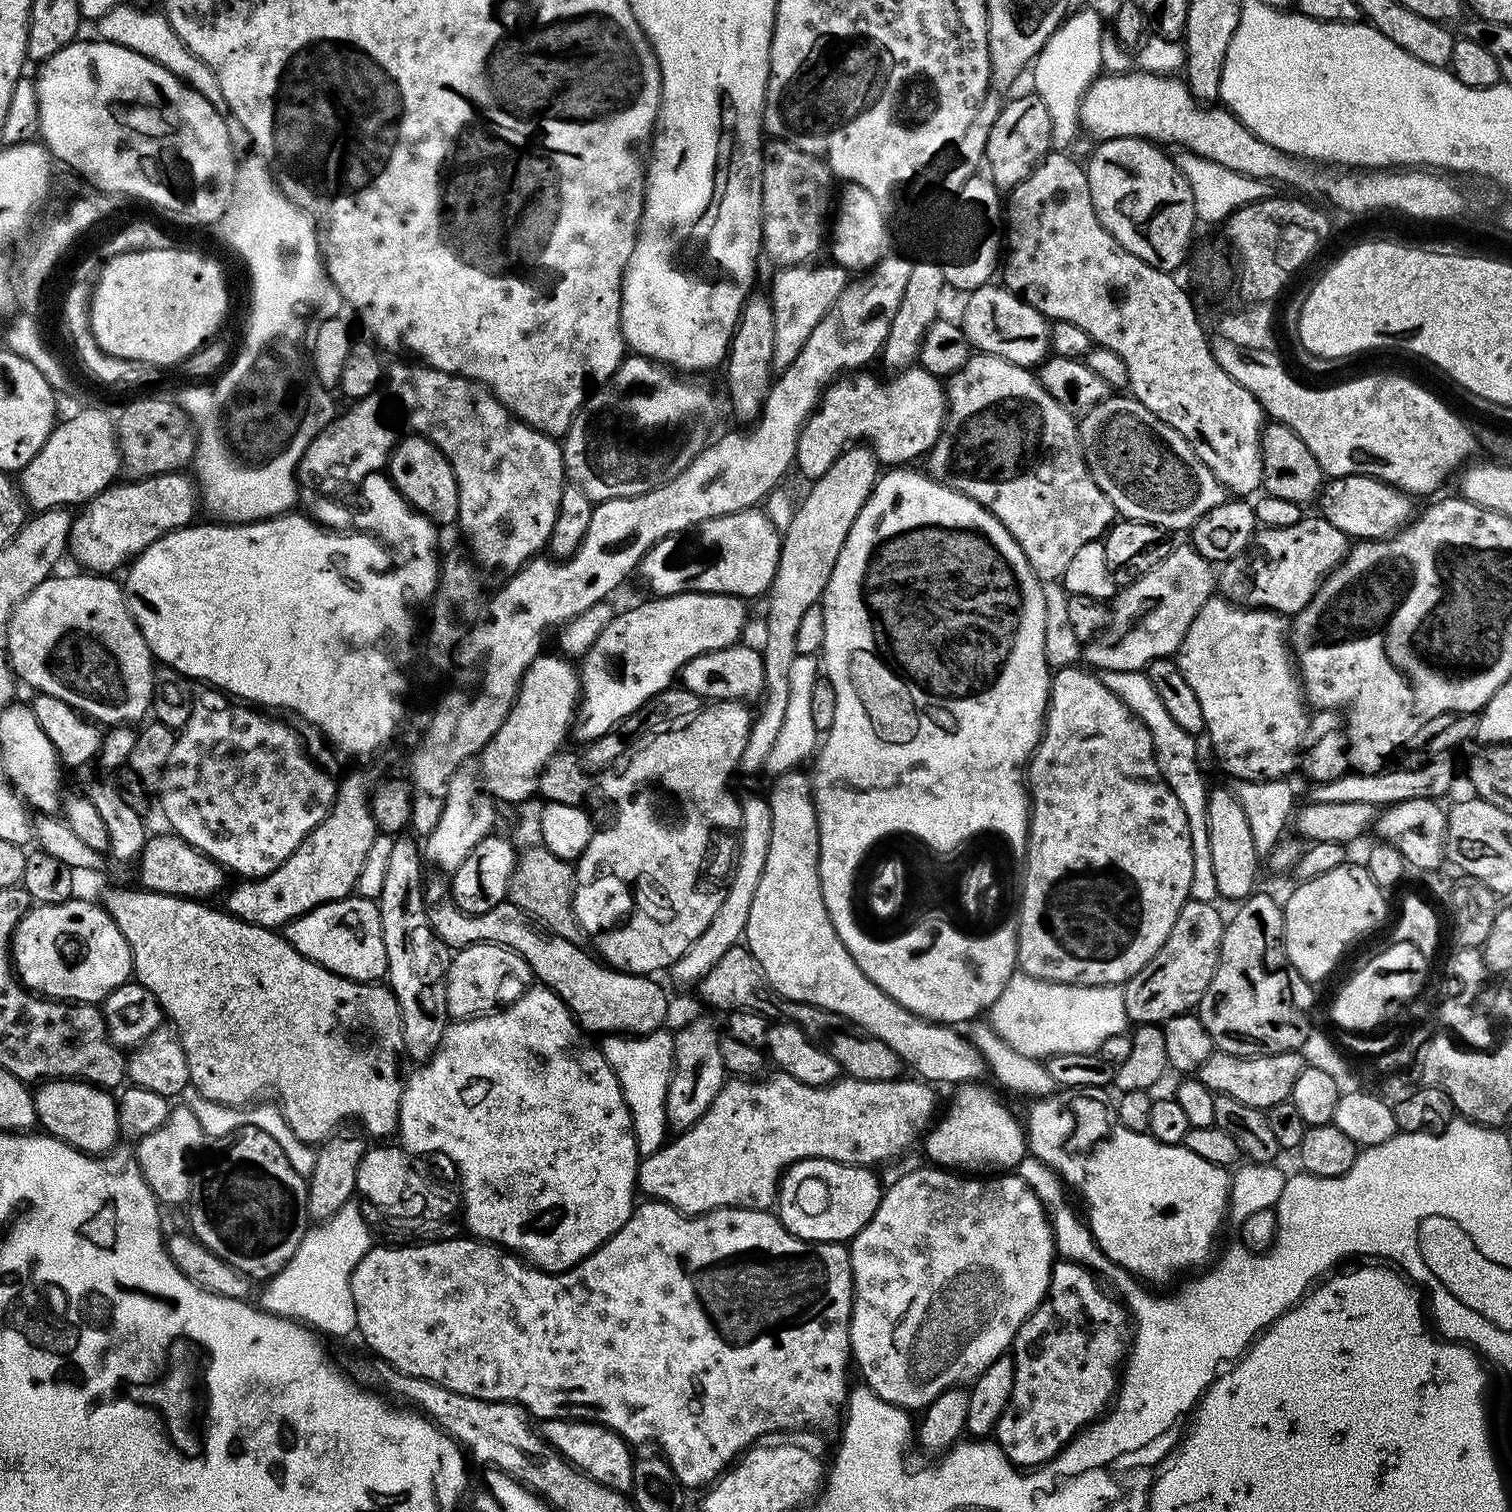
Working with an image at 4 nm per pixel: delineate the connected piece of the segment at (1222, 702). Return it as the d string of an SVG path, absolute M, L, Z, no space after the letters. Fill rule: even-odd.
M1213 598L1207 600L1198 610L1194 622L1190 624L1190 630L1186 630L1186 638L1180 644L1178 653L1178 663L1182 678L1186 678L1190 690L1194 690L1194 698L1198 698L1198 703L1202 709L1204 719L1204 732L1208 740L1212 743L1212 748L1224 759L1224 764L1229 772L1241 780L1279 780L1291 777L1291 772L1297 771L1302 760L1302 749L1305 747L1304 735L1308 732L1308 712L1304 698L1302 681L1298 675L1297 665L1294 663L1294 652L1290 647L1290 624L1281 613L1270 612L1267 608L1247 608L1238 604L1233 604L1227 598Z

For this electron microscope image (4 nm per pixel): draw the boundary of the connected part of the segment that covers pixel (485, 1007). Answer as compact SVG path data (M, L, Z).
M471 944L469 948L459 949L459 951L453 955L452 961L450 962L448 981L446 982L446 1006L448 1007L448 1015L453 1021L470 1020L474 1016L487 1016L489 1012L507 1008L508 1005L514 1003L523 992L526 992L529 988L533 987L533 984L534 977L532 974L532 968L514 950L503 948L501 944Z

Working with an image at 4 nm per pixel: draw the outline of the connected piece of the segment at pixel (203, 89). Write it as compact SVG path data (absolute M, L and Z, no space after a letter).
M118 2L106 14L102 14L102 18L98 21L98 28L100 28L99 39L122 46L126 50L134 50L138 54L158 62L158 66L170 70L189 88L202 94L202 98L206 98L206 102L210 102L210 106L214 106L214 110L218 110L218 114L222 114L233 145L240 150L246 146L249 147L250 141L242 122L238 122L238 118L234 118L230 106L226 106L226 98L222 98L222 90L218 90L218 78L214 78L210 66L206 66L206 62L202 62L202 58L195 56L182 42L182 38L178 38L178 34L174 34L170 22L163 14L159 11L147 12L144 8L135 8L132 4Z

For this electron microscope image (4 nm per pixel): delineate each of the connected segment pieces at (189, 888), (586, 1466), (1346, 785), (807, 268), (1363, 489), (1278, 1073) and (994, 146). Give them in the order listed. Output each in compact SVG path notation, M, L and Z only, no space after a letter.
M175 834L149 835L139 854L138 864L140 864L139 887L149 892L185 898L212 898L208 896L214 895L220 887L221 889L225 887L225 869Z
M541 1420L538 1431L554 1451L594 1478L594 1482L602 1482L602 1486L610 1490L631 1493L634 1452L628 1441L617 1432L601 1424L591 1424L588 1420Z
M1444 754L1437 755L1437 760L1428 760L1417 768L1392 768L1379 772L1350 770L1342 778L1321 780L1313 783L1311 802L1366 802L1373 806L1387 806L1406 802L1414 798L1439 801L1452 788L1456 780L1456 764Z
M809 262L795 266L784 266L772 280L772 292L770 299L774 318L776 319L776 353L772 359L777 369L783 370L794 362L795 352L806 346L806 337L818 322L822 322L824 315L834 306L834 302L840 296L846 283L843 267L827 268L824 264Z
M1338 476L1329 479L1318 497L1319 504L1319 515L1328 520L1330 526L1338 526L1338 530L1357 541L1385 539L1414 516L1413 497L1372 476Z
M1214 1050L1210 1058L1202 1062L1198 1078L1216 1096L1238 1098L1238 1102L1246 1102L1246 1106L1267 1110L1291 1097L1294 1082L1298 1080L1298 1074L1302 1074L1304 1067L1306 1063L1299 1051L1269 1056L1235 1056Z
M1035 94L1016 96L1005 103L998 114L986 144L986 168L989 168L990 179L1000 190L1011 190L1018 187L1032 171L1040 165L1041 160L1052 148L1052 119L1046 102Z

